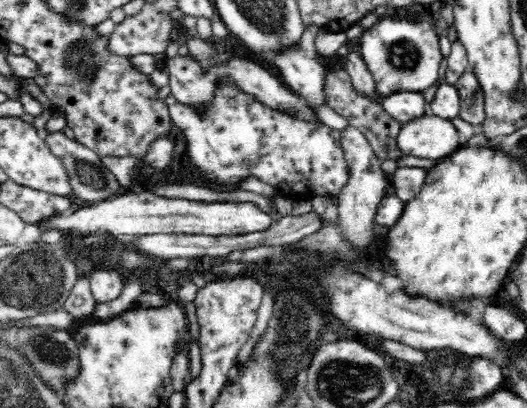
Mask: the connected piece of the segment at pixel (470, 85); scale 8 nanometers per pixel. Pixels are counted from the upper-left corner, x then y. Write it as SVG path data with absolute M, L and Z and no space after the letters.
M472 70L463 72L455 85L460 96L459 117L475 125L481 125L486 118L485 92Z

